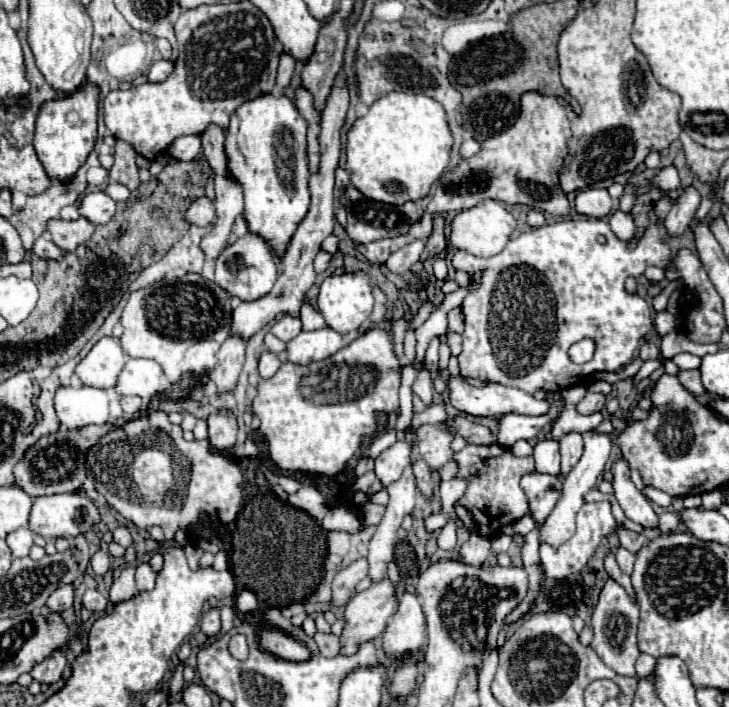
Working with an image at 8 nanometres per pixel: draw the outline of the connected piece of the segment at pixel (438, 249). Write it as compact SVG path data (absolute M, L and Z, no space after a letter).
M437 216L433 222L433 234L427 240L427 246L421 254L421 260L425 258L433 258L437 254L441 254L447 248L447 240L445 240L445 218Z

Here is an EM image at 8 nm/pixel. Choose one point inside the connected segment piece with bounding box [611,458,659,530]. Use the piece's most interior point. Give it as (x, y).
(637, 508)

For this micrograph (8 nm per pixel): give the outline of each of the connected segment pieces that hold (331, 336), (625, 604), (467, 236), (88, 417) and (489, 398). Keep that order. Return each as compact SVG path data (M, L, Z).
M325 326L313 332L301 332L297 338L287 342L287 352L291 362L309 364L315 360L329 358L331 354L341 350L345 344L347 340L343 340L343 334Z
M609 578L599 594L599 602L593 610L593 642L591 648L599 654L599 658L611 666L617 674L623 676L635 676L635 660L641 654L637 648L637 622L639 622L639 606L637 602L627 594L627 590L617 584L613 578Z
M487 200L487 202L481 202L469 210L463 210L455 216L453 224L451 224L451 244L459 250L465 250L473 256L493 256L497 254L499 250L503 250L503 246L509 242L513 230L517 228L517 218L507 212L501 202L497 200Z
M91 386L59 388L55 394L55 412L67 428L105 424L109 420L107 392Z
M449 378L449 402L471 416L491 416L491 418L499 418L501 414L507 412L515 412L515 414L527 414L527 416L545 416L551 408L553 402L547 400L535 400L531 394L519 390L519 388L511 388L511 386L503 386L503 384L487 384L485 388L475 388L465 384L461 378Z

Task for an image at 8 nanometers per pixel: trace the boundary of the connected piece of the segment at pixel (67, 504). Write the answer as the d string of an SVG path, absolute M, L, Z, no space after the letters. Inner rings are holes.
M55 494L33 500L29 528L45 538L75 538L93 530L101 514L85 494Z

